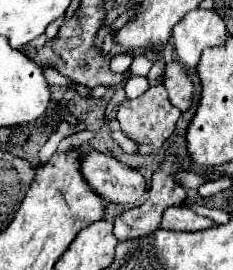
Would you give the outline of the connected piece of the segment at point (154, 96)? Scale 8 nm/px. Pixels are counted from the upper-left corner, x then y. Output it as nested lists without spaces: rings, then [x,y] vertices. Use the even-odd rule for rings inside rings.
[[[161,85],[151,87],[147,93],[143,93],[137,99],[125,99],[117,109],[117,121],[121,123],[121,131],[141,145],[139,155],[155,153],[171,137],[179,117],[181,117],[181,111],[169,103],[167,91]]]

